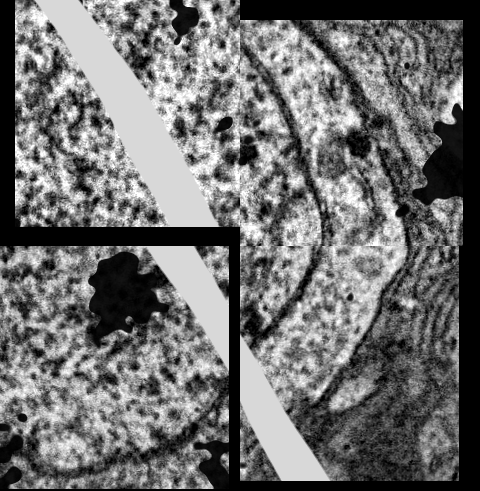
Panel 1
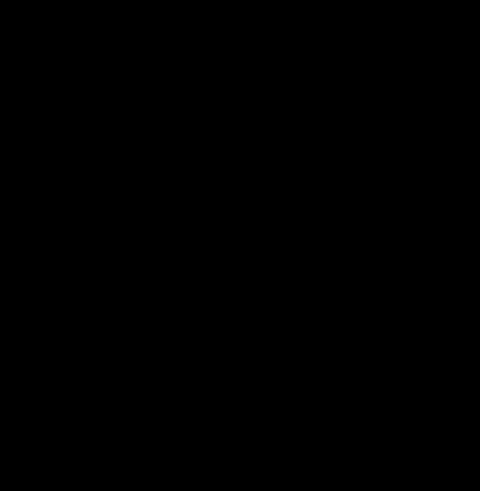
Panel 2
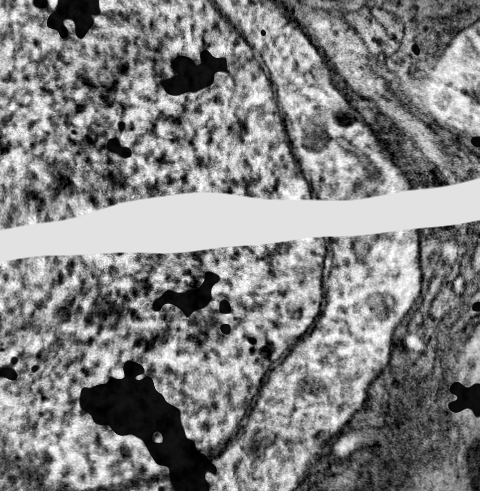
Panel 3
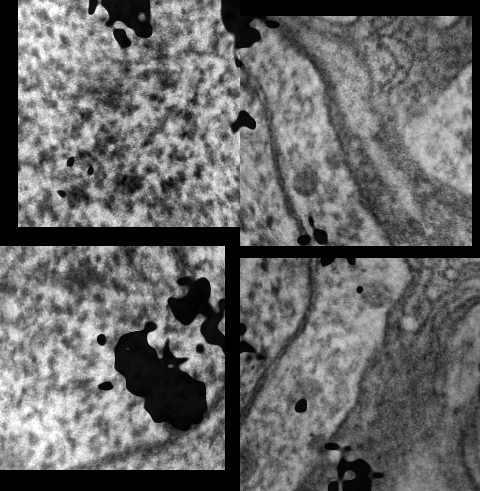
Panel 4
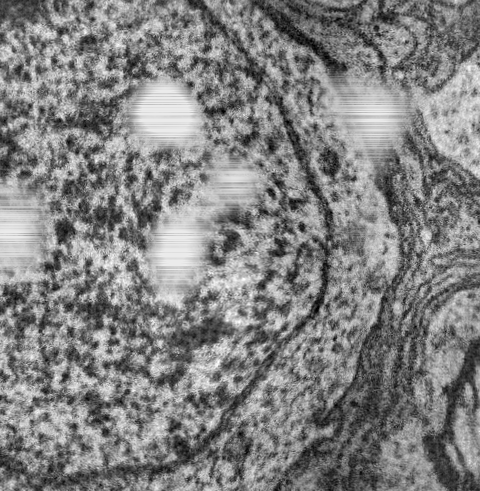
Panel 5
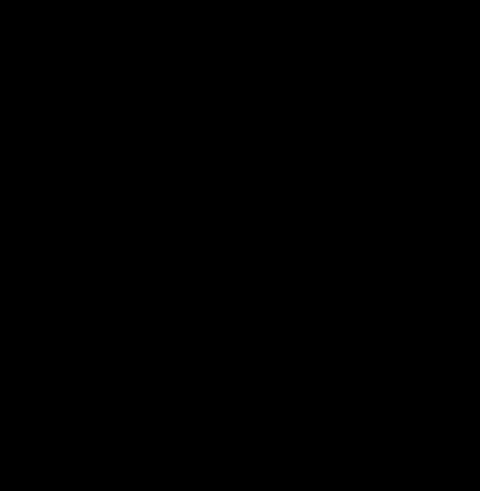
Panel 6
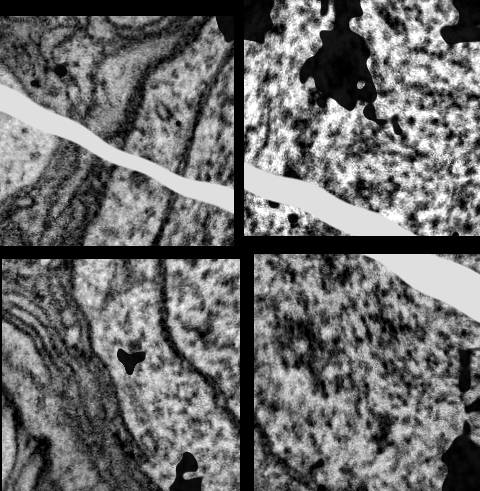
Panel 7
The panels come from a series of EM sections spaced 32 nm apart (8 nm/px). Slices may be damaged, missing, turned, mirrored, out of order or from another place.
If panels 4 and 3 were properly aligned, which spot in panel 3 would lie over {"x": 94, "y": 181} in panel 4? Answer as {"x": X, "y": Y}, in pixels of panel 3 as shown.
{"x": 81, "y": 171}

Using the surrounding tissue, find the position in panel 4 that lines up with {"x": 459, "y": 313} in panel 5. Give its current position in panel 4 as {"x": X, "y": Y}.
{"x": 478, "y": 328}

